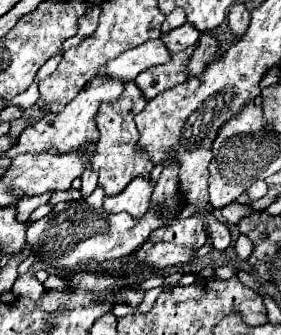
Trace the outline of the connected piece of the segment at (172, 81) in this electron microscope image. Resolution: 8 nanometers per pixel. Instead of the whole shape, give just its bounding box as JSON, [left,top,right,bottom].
[135,47,195,99]

